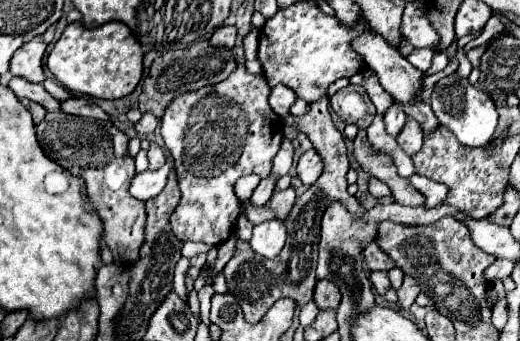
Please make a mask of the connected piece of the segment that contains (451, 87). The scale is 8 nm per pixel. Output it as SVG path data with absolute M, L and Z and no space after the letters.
M456 73L436 83L432 93L432 111L440 119L440 125L444 125L466 147L486 147L498 127L498 109L494 99L486 91L470 85L468 79L460 79Z

